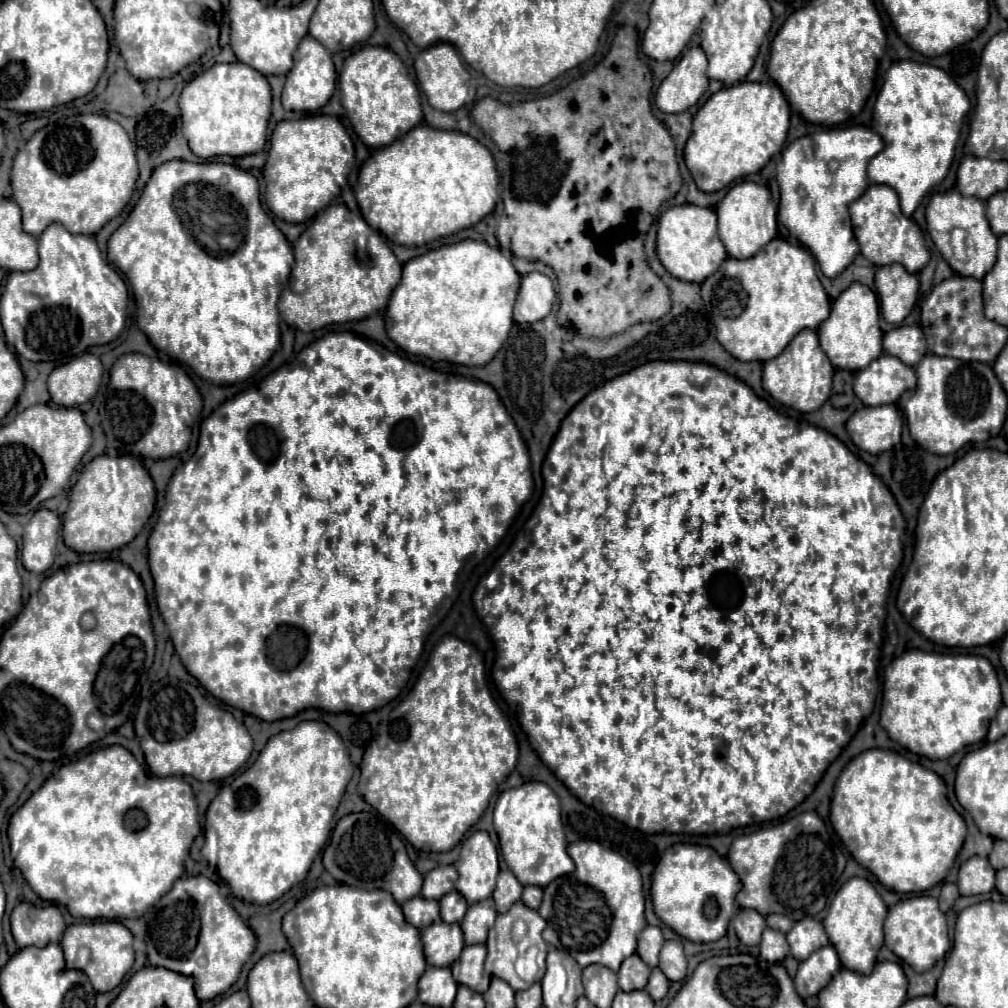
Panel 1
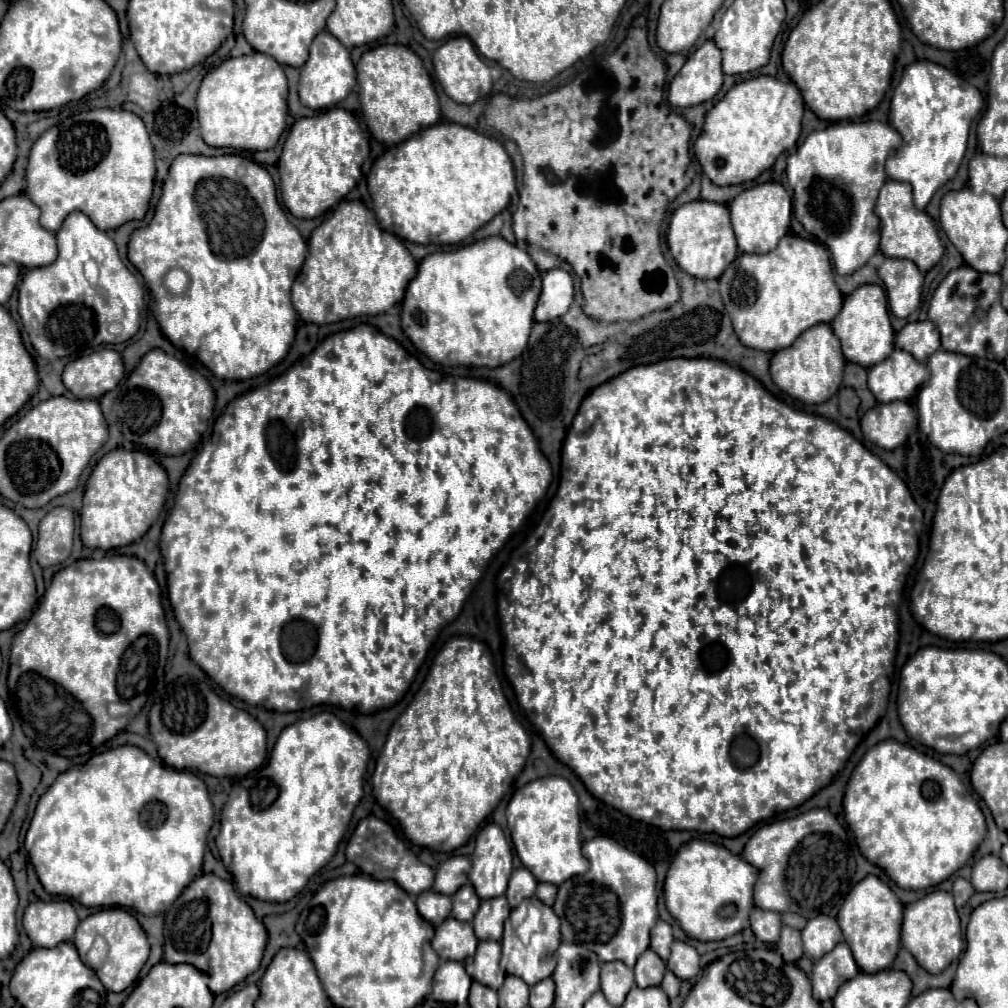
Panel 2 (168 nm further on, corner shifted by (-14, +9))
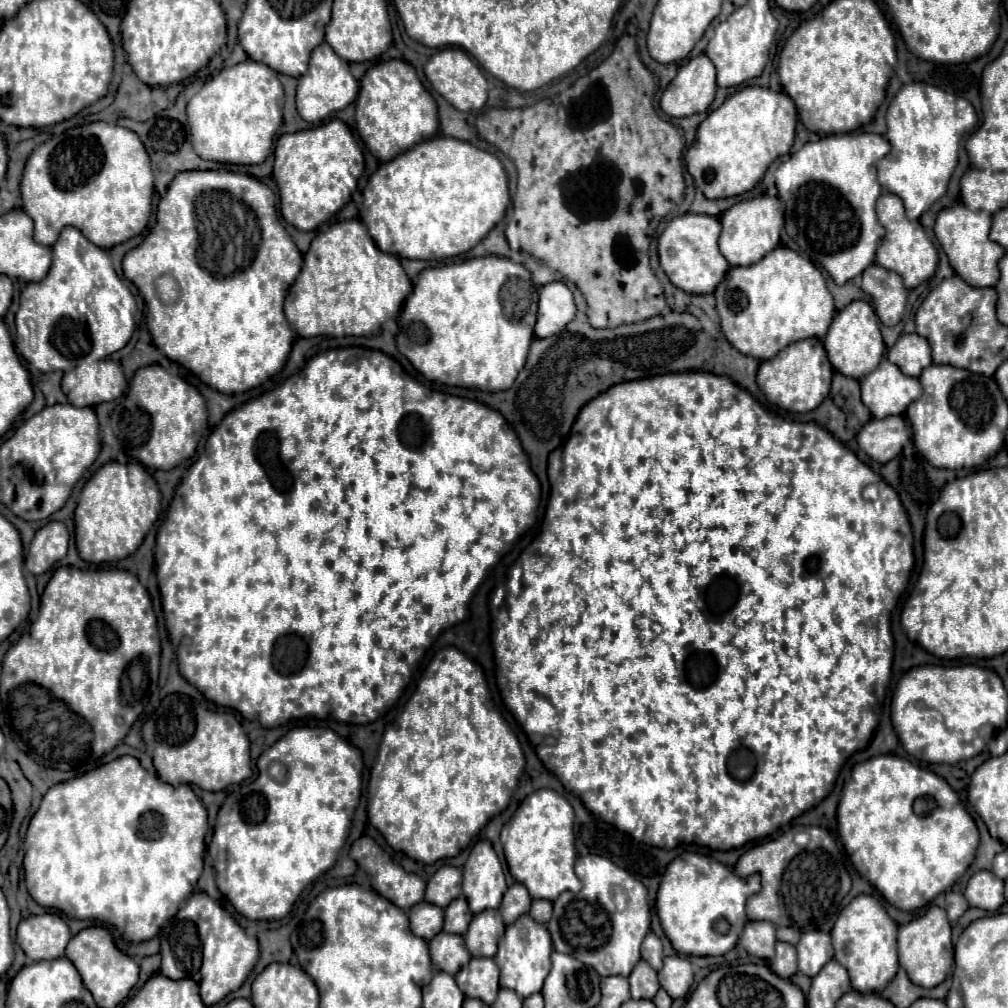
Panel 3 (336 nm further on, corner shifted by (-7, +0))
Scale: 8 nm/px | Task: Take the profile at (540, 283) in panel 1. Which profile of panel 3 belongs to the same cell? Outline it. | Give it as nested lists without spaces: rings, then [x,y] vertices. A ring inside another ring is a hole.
[[[562,281],[548,283],[540,287],[540,303],[538,303],[538,321],[536,321],[536,337],[552,337],[560,333],[576,315],[576,303],[572,291]]]

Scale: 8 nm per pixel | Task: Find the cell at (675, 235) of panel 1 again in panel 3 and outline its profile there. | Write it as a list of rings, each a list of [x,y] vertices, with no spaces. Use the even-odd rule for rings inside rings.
[[[686,213],[674,217],[668,223],[668,227],[658,237],[658,257],[660,257],[660,267],[676,287],[694,295],[706,295],[716,291],[720,279],[724,279],[730,267],[718,249],[720,231],[722,231],[720,221],[710,215]]]

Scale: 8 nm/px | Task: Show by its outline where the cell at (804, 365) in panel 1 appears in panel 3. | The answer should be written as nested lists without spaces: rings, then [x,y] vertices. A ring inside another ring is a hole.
[[[804,339],[790,343],[784,351],[780,351],[774,359],[762,361],[758,367],[758,387],[766,395],[766,399],[786,411],[808,413],[816,409],[830,391],[832,383],[832,365],[828,363],[824,345],[820,339]]]

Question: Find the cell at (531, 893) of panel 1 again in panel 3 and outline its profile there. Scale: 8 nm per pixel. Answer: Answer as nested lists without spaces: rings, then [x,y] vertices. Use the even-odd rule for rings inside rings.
[[[542,899],[532,901],[530,915],[532,915],[532,919],[536,919],[538,923],[544,923],[544,925],[546,925],[548,919],[552,917],[552,903],[550,903],[550,901],[542,901]]]

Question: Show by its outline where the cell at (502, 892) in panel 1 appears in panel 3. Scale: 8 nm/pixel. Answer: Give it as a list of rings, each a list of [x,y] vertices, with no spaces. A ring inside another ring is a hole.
[[[514,883],[506,891],[502,905],[500,905],[500,913],[504,915],[504,923],[512,925],[520,915],[526,915],[530,911],[530,903],[532,903],[532,897],[530,897],[528,889],[522,883]]]

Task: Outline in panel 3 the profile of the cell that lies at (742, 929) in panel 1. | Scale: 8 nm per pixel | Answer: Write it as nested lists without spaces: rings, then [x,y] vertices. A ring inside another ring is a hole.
[[[748,921],[740,945],[754,957],[772,959],[776,945],[776,927],[768,921]]]

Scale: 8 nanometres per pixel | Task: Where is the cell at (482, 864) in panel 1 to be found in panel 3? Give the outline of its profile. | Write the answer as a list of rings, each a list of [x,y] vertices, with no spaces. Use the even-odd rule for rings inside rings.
[[[478,841],[470,851],[468,861],[464,863],[462,881],[462,893],[468,899],[472,913],[498,909],[506,889],[508,885],[496,851],[492,849],[490,841]]]

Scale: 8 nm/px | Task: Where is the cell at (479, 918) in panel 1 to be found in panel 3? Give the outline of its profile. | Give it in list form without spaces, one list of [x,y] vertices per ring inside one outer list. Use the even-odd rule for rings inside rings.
[[[496,909],[474,915],[464,941],[472,957],[494,957],[498,939],[504,935],[504,921]]]

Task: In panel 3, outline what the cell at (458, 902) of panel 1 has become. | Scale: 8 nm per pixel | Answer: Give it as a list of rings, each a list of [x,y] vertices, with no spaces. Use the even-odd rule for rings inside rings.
[[[460,895],[460,899],[454,899],[444,909],[444,931],[464,935],[464,931],[468,929],[470,919],[472,919],[472,911],[468,909],[466,899]]]

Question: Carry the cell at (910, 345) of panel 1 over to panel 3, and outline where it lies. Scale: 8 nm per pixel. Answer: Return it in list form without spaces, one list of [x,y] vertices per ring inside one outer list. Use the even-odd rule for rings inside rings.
[[[916,333],[902,335],[888,351],[888,361],[896,363],[904,371],[904,375],[918,377],[924,367],[932,365],[928,341]]]

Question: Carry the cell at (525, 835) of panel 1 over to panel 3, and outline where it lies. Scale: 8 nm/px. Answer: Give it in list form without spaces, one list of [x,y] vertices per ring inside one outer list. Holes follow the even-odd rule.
[[[540,789],[528,795],[514,817],[502,829],[504,855],[510,875],[528,887],[532,899],[554,901],[564,891],[580,891],[580,879],[574,873],[576,847],[572,835],[572,805],[552,789]]]

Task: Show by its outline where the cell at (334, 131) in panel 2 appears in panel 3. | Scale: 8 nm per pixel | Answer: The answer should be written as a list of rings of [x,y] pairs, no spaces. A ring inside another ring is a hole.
[[[340,119],[282,135],[276,141],[274,157],[274,179],[280,191],[282,217],[300,231],[314,231],[338,213],[350,201],[360,171],[364,171],[362,151],[351,130]]]

